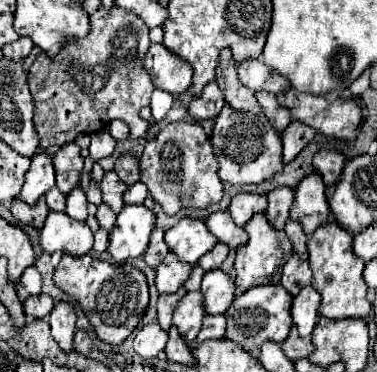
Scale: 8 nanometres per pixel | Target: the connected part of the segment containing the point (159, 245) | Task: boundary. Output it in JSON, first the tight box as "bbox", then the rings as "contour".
{"bbox":[143,228,169,270],"contour":[[[155,228],[153,234],[151,234],[149,250],[147,250],[147,254],[145,254],[143,258],[145,258],[145,262],[155,270],[155,268],[161,264],[161,260],[165,258],[167,252],[169,252],[169,246],[167,246],[165,240],[163,240],[163,230],[161,230],[161,228]]]}

